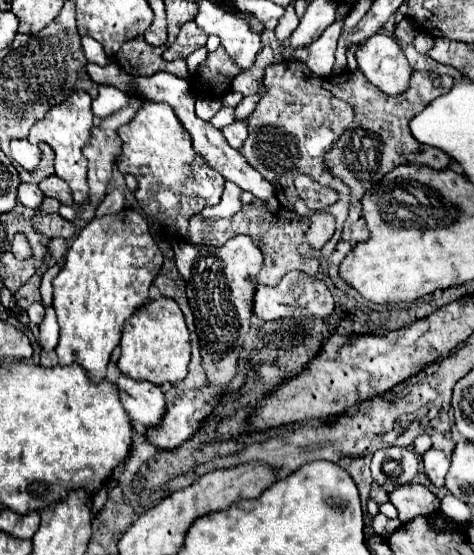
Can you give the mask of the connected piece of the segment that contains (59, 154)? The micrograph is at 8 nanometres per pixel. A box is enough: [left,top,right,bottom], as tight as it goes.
[30,90,92,204]

